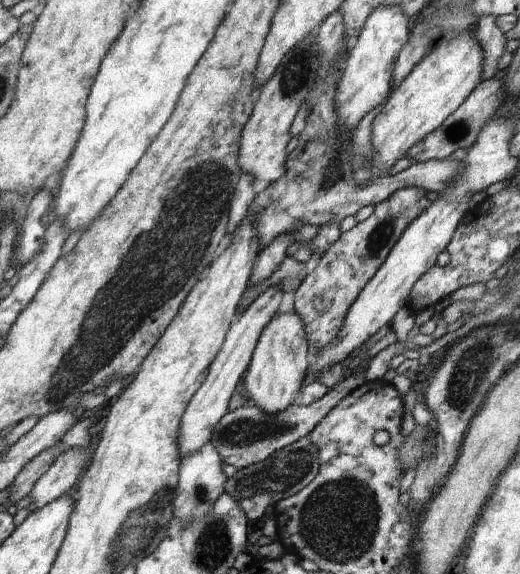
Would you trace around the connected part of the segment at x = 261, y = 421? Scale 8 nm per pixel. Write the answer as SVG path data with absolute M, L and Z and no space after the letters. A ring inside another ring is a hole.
M357 370L344 377L339 384L334 385L328 392L309 405L290 405L280 414L264 414L255 405L242 407L224 414L216 424L212 441L216 452L220 454L223 464L232 464L237 469L262 462L270 458L274 452L298 442L300 438L310 434L313 428L330 412L338 402L342 402L350 392L359 389L366 382L365 370Z

